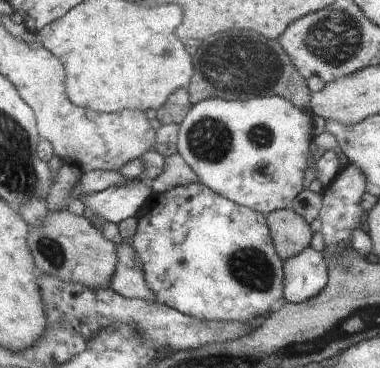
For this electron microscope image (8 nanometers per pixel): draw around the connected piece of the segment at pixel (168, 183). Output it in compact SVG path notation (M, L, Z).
M181 154L167 157L166 162L167 169L163 171L163 175L159 175L159 177L150 181L150 187L153 191L165 193L183 185L201 184L201 179L197 177L197 173L189 167L187 161L181 157Z

